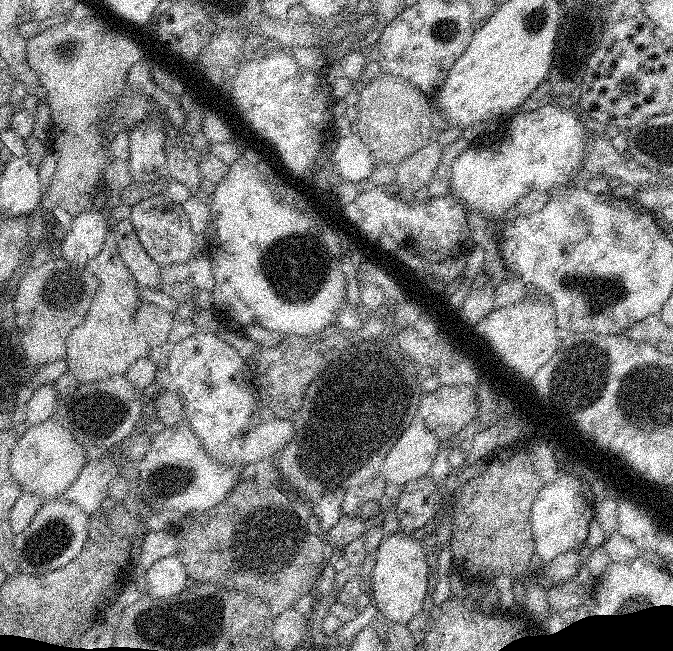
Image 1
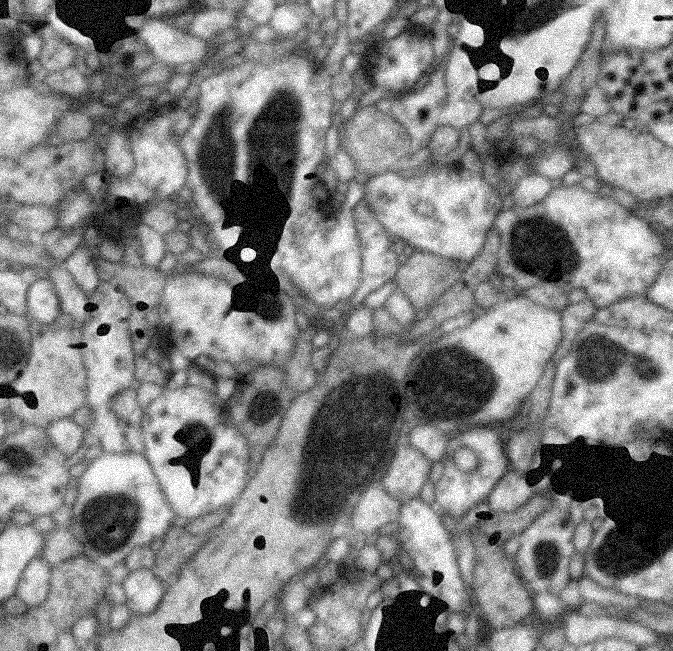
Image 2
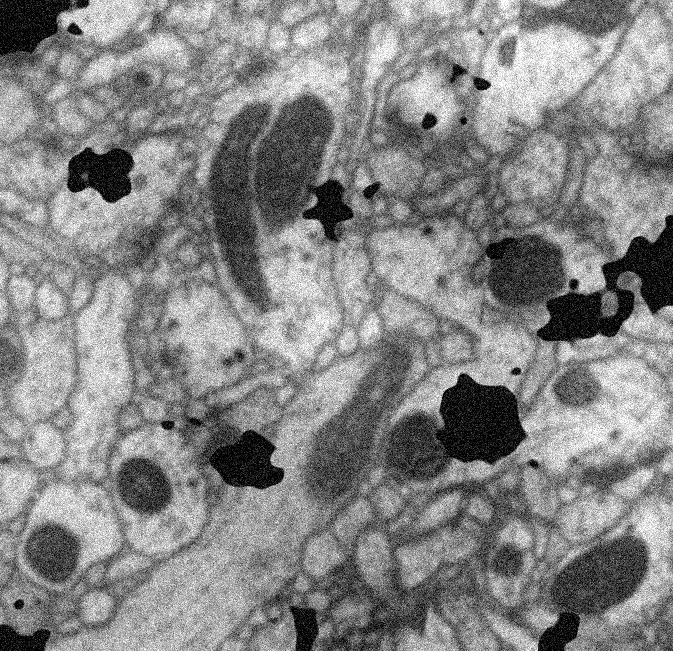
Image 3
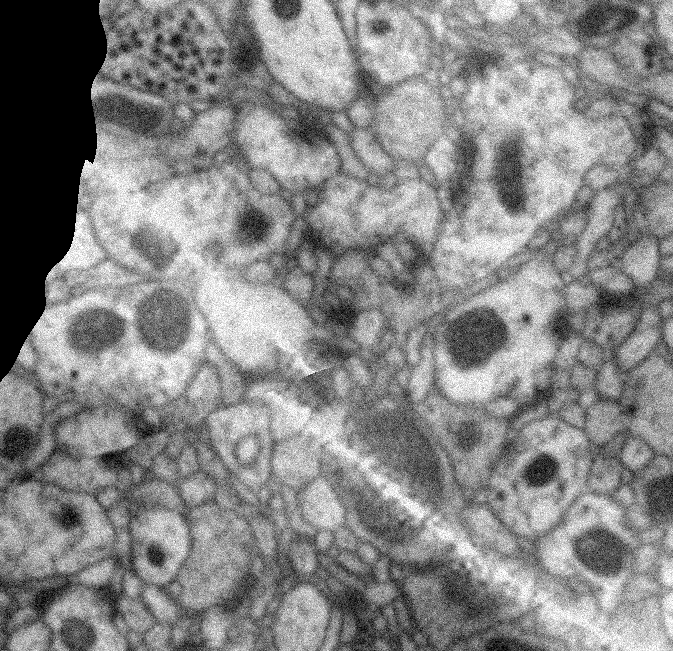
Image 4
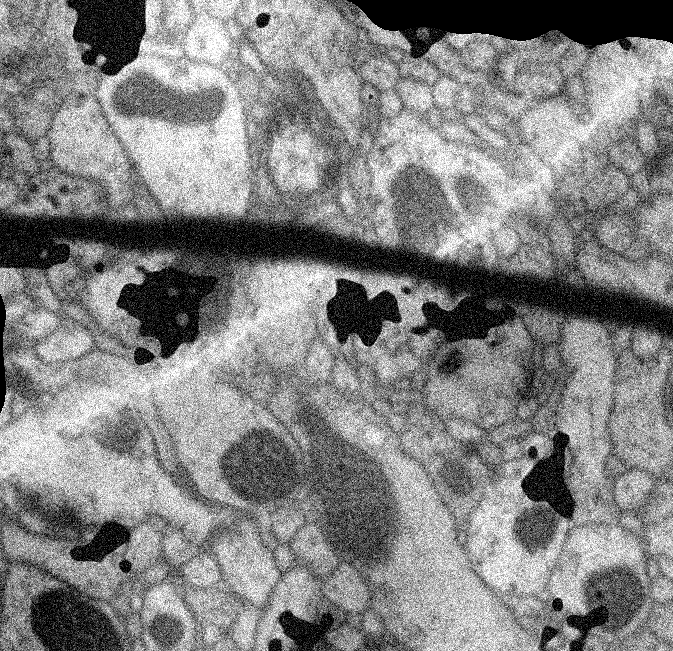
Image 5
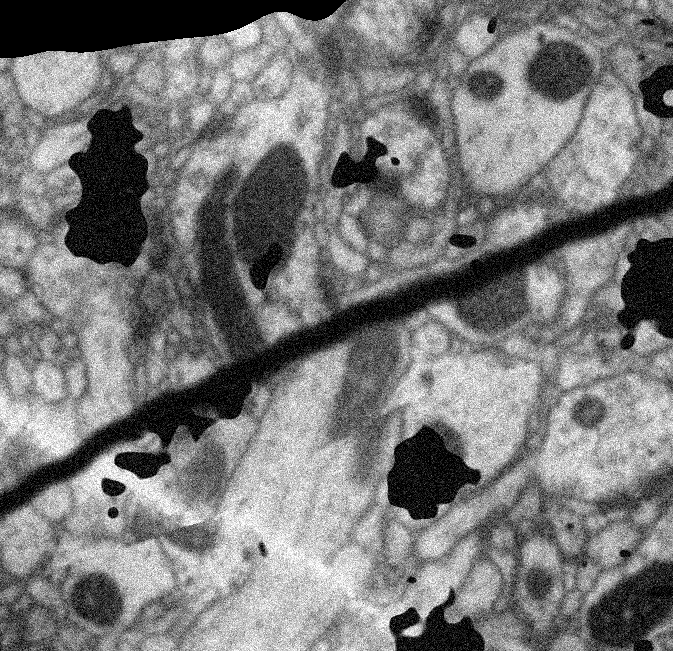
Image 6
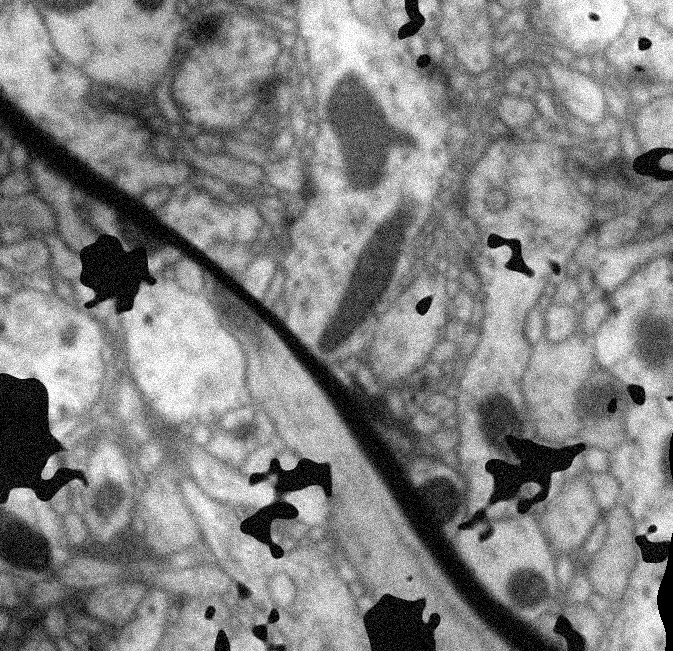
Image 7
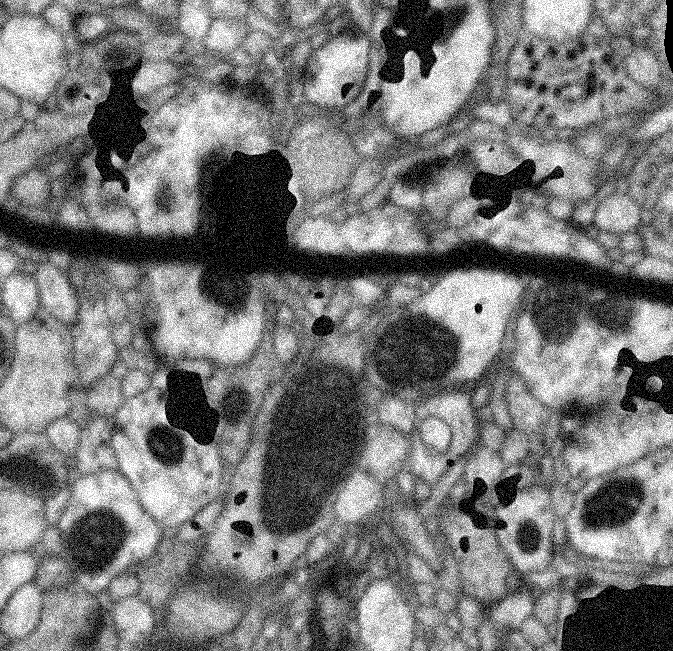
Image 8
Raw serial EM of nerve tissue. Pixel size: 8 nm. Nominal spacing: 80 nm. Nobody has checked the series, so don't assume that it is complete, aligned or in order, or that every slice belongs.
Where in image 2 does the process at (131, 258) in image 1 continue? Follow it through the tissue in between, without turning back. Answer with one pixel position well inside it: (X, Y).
(74, 303)

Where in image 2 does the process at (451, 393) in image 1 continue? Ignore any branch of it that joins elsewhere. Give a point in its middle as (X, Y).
(409, 470)

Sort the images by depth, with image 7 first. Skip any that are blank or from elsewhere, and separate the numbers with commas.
7, 6, 3, 5, 2, 8, 4, 1

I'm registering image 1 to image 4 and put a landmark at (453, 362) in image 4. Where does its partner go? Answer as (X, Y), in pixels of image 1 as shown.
(309, 293)

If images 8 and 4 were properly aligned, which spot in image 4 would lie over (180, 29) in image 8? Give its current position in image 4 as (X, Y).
(546, 0)

